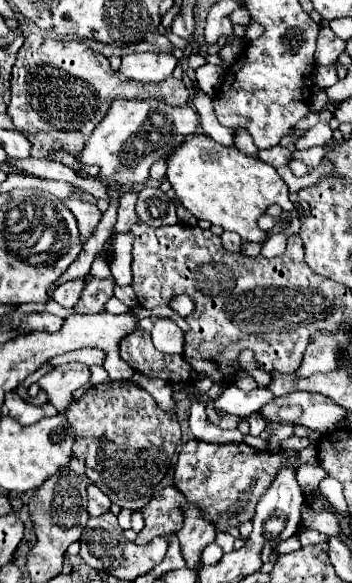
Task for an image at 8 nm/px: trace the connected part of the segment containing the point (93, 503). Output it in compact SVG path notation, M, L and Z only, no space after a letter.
M88 485L88 513L92 517L98 517L102 513L108 513L108 509L110 509L110 499L96 485Z

